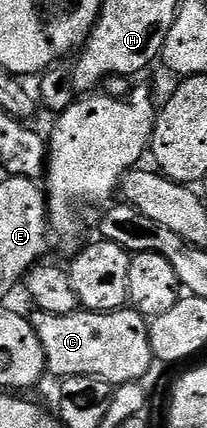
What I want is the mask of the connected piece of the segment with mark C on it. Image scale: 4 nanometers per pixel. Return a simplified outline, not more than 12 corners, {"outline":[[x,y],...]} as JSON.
{"outline":[[35,312],[51,378],[117,387],[155,364],[147,318]]}

